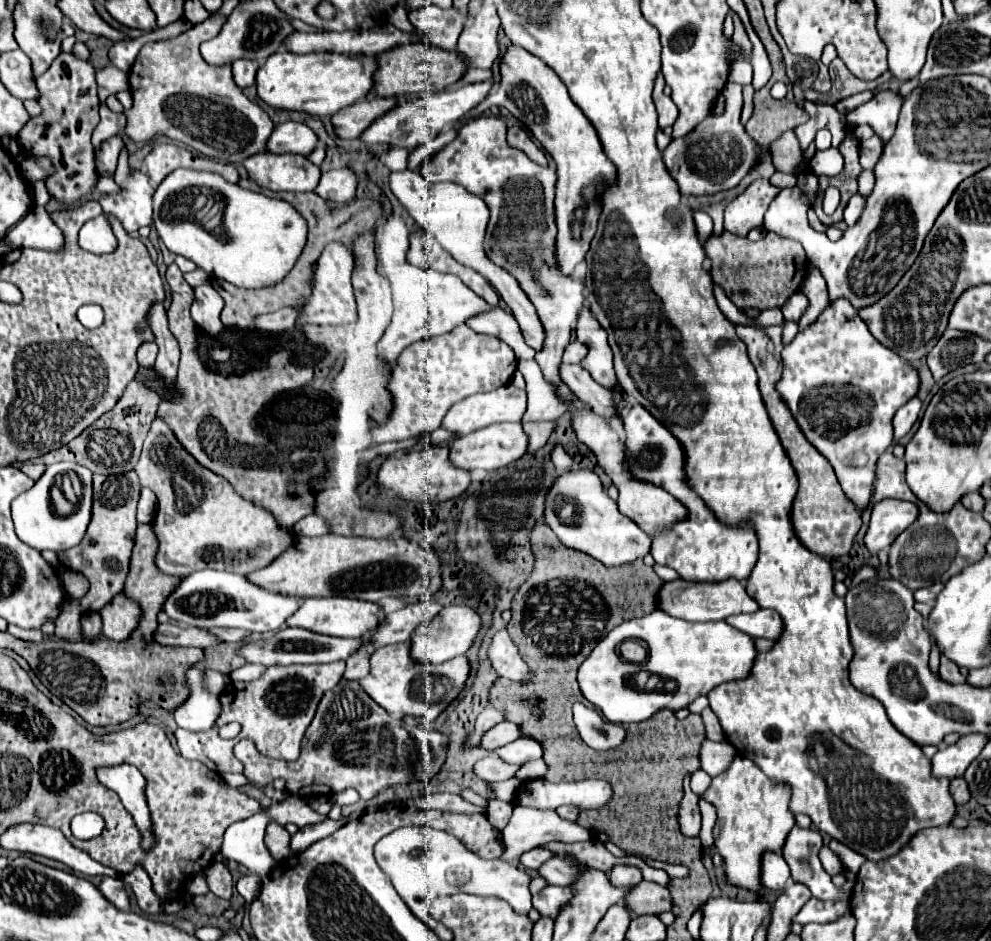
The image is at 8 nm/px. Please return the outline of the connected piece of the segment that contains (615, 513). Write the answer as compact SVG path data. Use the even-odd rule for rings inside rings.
M573 470L555 480L545 502L545 522L565 546L585 552L605 566L629 564L651 552L651 536L633 520L621 516L617 504L603 490L599 476L589 470Z

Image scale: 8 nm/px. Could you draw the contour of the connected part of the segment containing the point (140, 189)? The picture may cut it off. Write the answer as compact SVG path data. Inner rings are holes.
M129 168L129 176L121 182L119 192L105 194L97 202L107 214L113 214L121 220L123 228L131 234L141 226L151 226L153 214L153 188L143 170Z

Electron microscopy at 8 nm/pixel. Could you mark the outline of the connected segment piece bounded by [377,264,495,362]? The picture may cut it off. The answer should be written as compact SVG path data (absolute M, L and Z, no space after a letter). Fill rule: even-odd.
M403 264L403 266L397 266L395 270L387 270L387 278L393 288L395 310L393 310L391 324L387 326L383 338L377 342L379 358L383 358L385 362L395 362L399 354L405 350L405 346L411 346L417 340L447 334L453 328L465 324L471 316L477 316L495 308L495 306L489 306L473 290L469 290L457 276L443 274L431 268L425 270L413 264Z

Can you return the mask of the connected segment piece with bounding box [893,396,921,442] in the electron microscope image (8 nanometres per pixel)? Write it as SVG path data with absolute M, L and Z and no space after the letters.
M917 396L911 398L911 402L903 404L903 406L897 410L897 414L895 414L895 418L893 418L895 442L899 442L899 440L913 428L913 424L915 424L917 418L919 418L919 410L921 410L921 400L919 400Z

